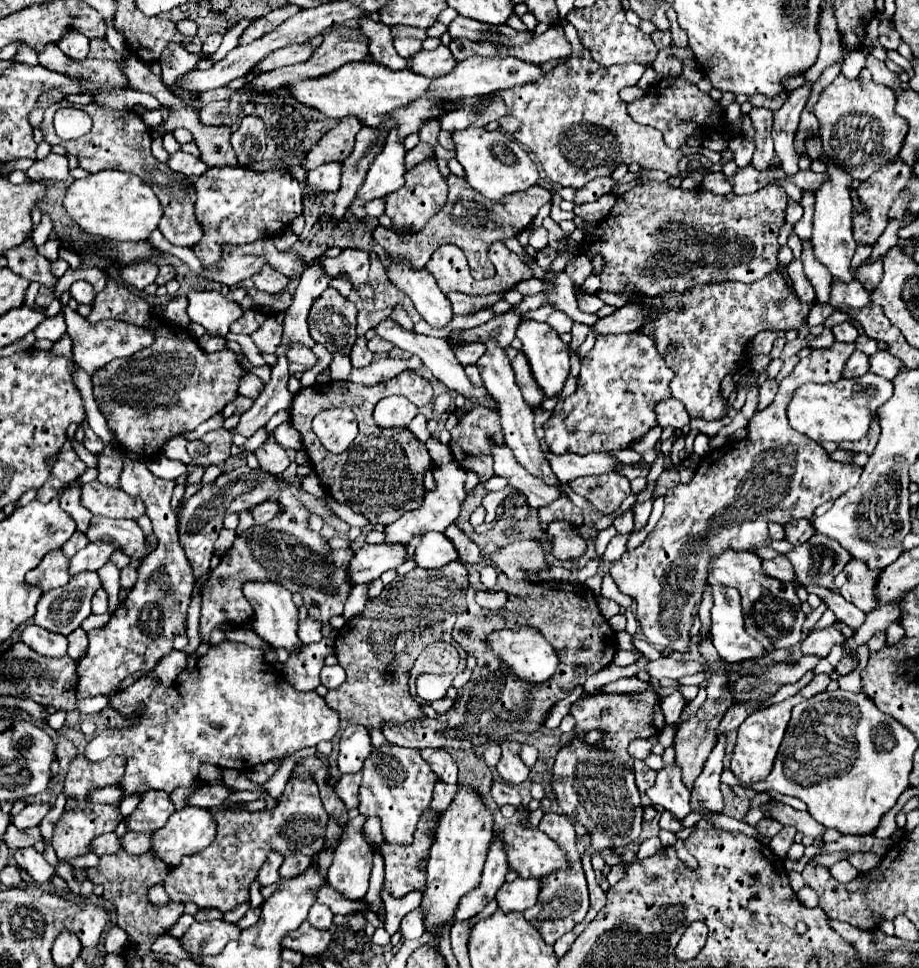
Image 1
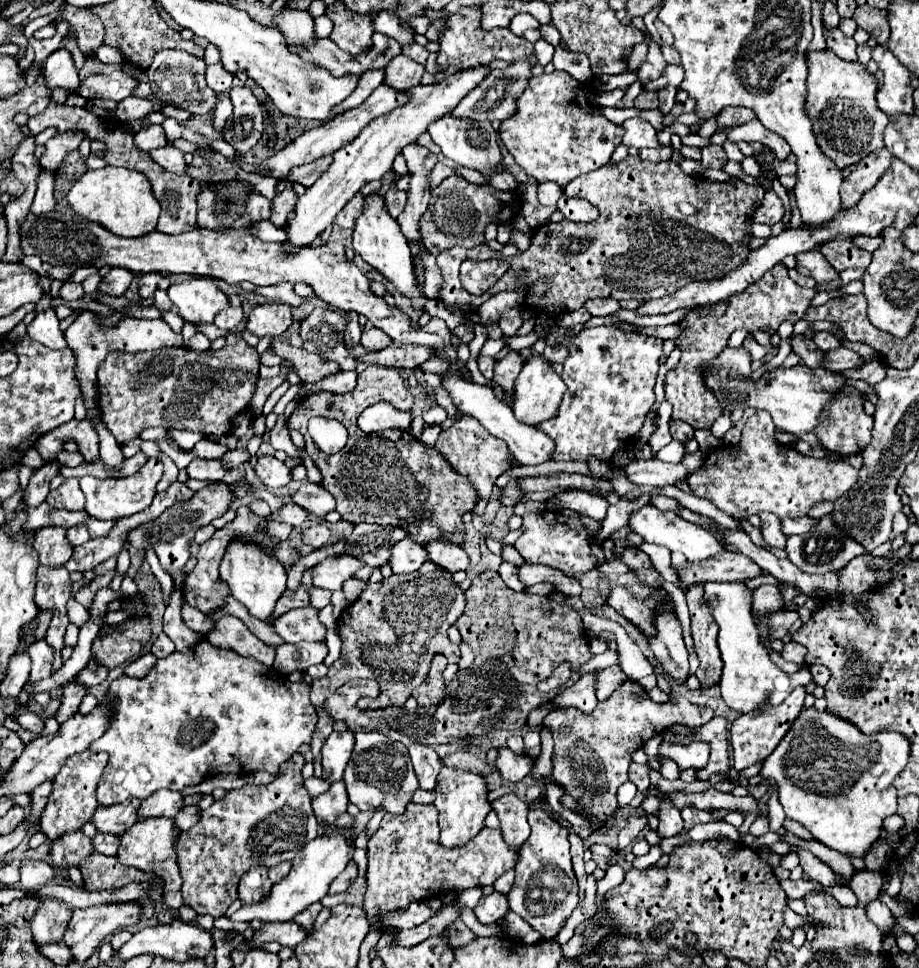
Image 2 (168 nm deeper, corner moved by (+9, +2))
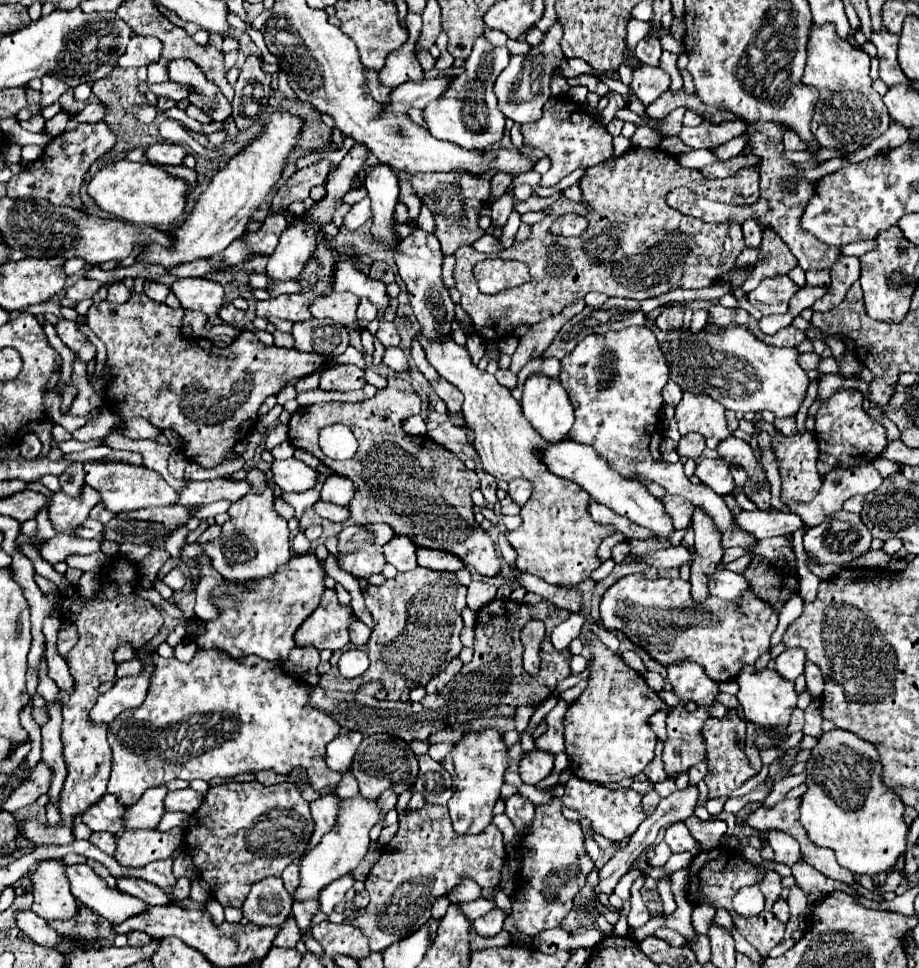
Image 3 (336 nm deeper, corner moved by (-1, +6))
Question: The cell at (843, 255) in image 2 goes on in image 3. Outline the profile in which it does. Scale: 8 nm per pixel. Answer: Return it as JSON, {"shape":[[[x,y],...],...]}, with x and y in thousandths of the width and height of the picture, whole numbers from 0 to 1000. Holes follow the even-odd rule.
{"shape":[[[914,263],[912,272],[908,272],[908,276],[903,278],[903,286],[905,286],[905,292],[903,292],[903,301],[890,309],[884,319],[886,321],[903,321],[908,317],[912,317],[923,299],[927,296],[927,292],[934,290],[936,286],[936,268],[934,265],[923,265],[923,263]]]}

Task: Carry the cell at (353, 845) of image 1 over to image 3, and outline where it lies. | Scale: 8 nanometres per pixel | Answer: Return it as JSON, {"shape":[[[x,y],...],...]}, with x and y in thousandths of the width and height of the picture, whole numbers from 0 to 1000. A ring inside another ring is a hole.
{"shape":[[[374,904],[372,908],[366,908],[363,912],[359,912],[359,916],[350,918],[350,925],[346,927],[348,931],[348,941],[353,941],[355,945],[359,945],[363,941],[363,937],[374,931],[376,920],[385,914],[385,906],[383,904]]]}

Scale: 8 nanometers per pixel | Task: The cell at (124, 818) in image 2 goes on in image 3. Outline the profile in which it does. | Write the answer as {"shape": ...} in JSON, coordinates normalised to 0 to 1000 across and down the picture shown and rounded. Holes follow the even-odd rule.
{"shape":[[[118,819],[107,827],[107,832],[89,840],[89,848],[100,858],[118,858],[118,861],[128,863],[135,858],[135,838],[137,834],[133,834],[128,825],[124,825],[124,821]]]}

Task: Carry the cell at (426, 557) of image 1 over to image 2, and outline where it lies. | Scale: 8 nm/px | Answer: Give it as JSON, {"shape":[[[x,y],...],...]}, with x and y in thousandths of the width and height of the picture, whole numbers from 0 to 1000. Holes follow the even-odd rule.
{"shape":[[[446,555],[437,557],[435,561],[431,561],[431,565],[427,565],[424,571],[424,586],[429,592],[448,592],[455,590],[457,584],[464,580],[464,567],[457,561],[450,561]]]}

